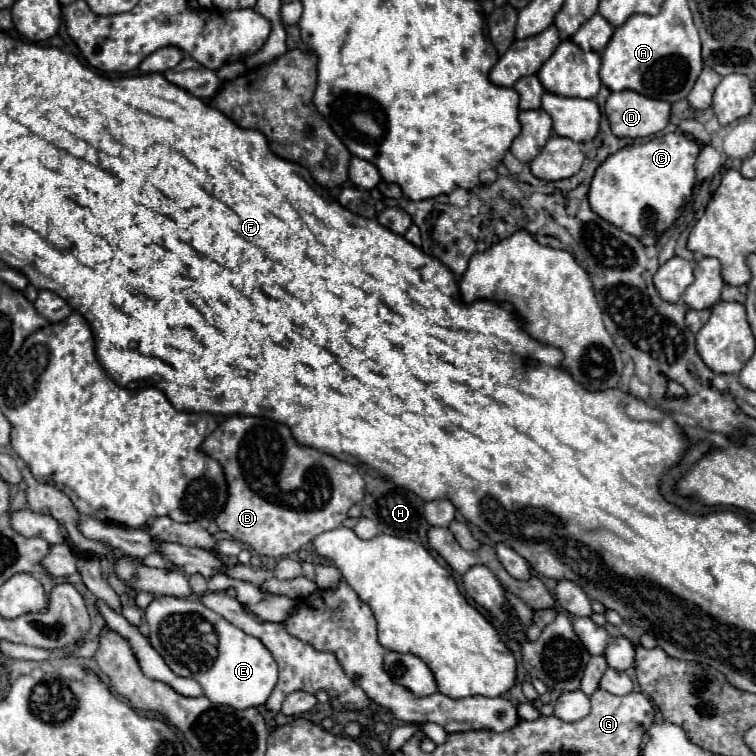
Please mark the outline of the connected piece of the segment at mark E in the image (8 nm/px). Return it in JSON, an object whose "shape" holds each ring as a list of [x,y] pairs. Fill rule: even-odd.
{"shape":[[[155,596],[145,610],[149,624],[149,640],[163,656],[167,666],[179,674],[201,684],[203,694],[213,704],[233,708],[257,708],[265,704],[277,684],[277,662],[269,650],[253,636],[227,622],[223,616],[211,612],[199,600]]]}

